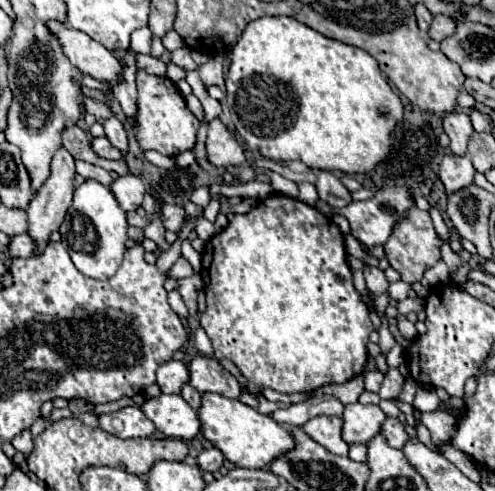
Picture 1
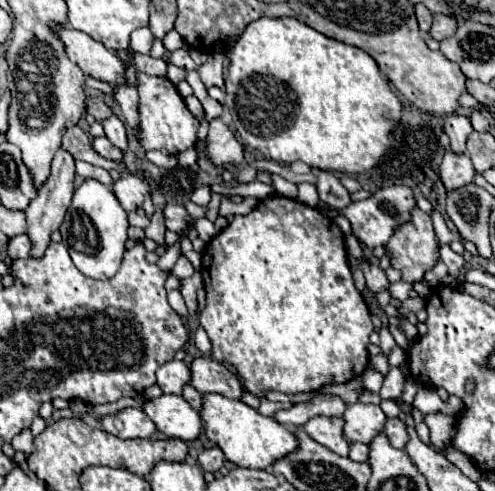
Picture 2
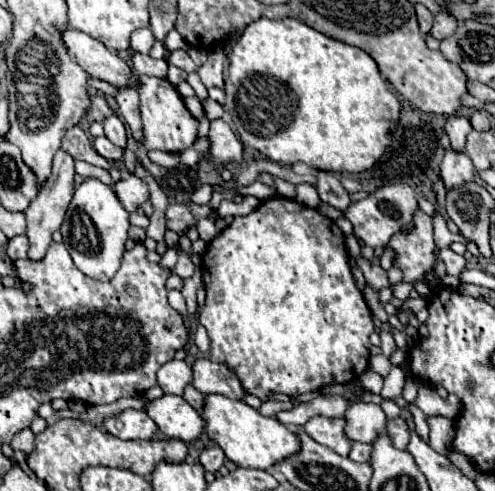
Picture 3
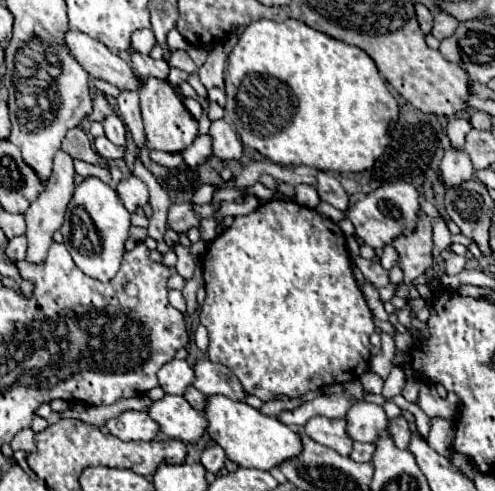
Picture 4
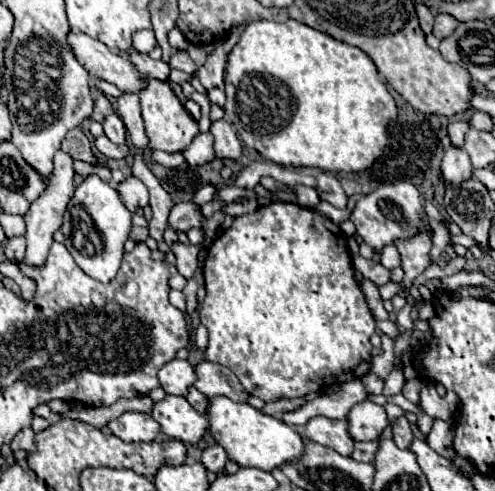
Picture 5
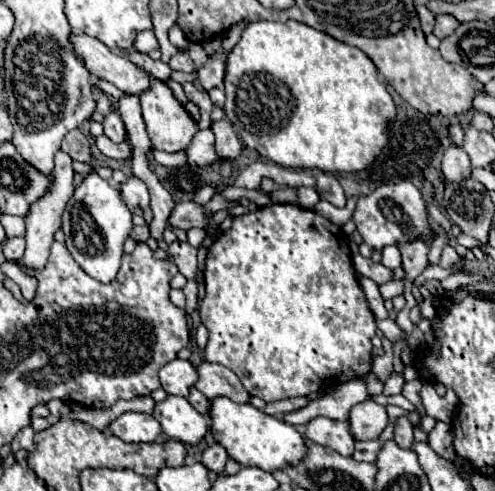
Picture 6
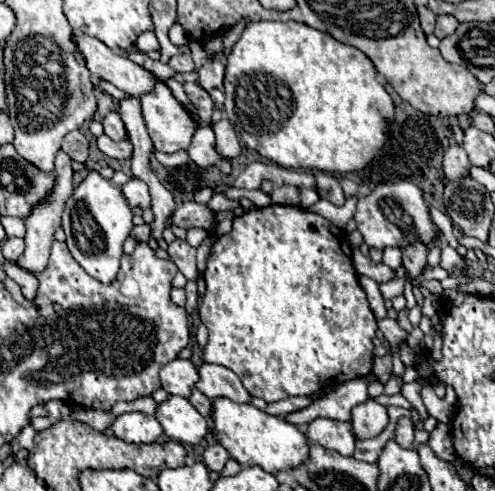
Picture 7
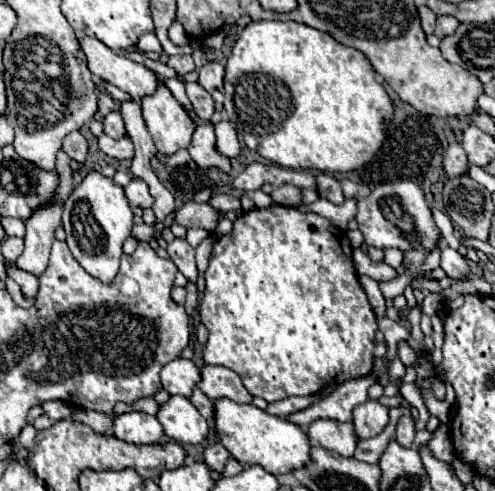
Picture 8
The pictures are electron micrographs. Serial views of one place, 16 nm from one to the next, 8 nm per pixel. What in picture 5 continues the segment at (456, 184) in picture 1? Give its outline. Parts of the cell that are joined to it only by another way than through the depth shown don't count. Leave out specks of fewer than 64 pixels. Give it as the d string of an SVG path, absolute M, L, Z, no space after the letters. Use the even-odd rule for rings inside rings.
M450 146L442 158L442 176L446 184L458 184L472 178L472 162L462 148Z

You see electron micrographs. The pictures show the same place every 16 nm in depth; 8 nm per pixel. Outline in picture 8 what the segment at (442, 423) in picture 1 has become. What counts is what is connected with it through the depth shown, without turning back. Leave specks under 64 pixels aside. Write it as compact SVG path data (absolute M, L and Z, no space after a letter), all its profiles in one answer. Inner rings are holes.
M442 424L436 432L434 432L434 438L428 442L428 448L432 452L432 456L436 456L440 462L452 462L456 456L454 456L454 448L452 448L452 440L450 440L450 432L448 432L448 426Z

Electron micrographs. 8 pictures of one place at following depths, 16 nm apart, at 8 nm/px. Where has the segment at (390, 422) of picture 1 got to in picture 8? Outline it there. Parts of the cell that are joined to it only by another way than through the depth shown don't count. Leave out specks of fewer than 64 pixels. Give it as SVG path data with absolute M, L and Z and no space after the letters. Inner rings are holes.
M410 414L400 416L398 424L396 424L396 442L404 448L410 448L416 436L416 428L414 428L414 418Z

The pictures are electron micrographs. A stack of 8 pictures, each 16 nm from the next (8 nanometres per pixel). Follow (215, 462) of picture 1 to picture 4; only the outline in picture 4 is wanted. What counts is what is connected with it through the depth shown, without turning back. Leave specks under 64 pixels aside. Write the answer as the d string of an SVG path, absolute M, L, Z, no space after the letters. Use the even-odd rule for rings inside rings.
M214 444L214 446L210 446L210 448L206 448L206 450L202 452L200 462L204 464L204 468L206 468L208 472L218 474L218 472L224 468L224 462L226 462L226 452L224 452L218 444Z

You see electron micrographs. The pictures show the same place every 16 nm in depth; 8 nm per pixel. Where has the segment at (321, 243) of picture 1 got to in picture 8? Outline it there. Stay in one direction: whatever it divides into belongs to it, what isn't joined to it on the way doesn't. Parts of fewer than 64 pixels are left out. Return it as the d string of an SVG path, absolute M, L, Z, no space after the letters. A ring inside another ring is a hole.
M286 206L254 208L246 214L242 214L234 222L234 228L230 234L216 240L204 278L206 278L206 290L204 290L204 298L200 302L200 318L202 318L202 324L210 332L208 342L204 346L204 362L226 366L226 368L234 370L242 378L246 390L252 396L260 396L268 402L284 400L288 396L312 396L312 394L320 392L324 386L338 386L346 380L362 378L362 376L368 376L372 372L372 366L374 366L374 332L378 330L376 314L374 314L374 310L370 310L370 302L366 298L366 292L362 290L362 286L358 282L358 274L356 274L354 264L352 264L350 240L346 238L346 234L340 228L332 226L326 218L322 218L318 214L302 214L296 208L286 208Z

